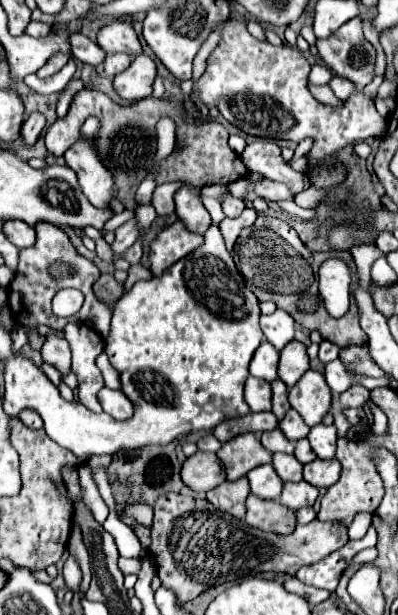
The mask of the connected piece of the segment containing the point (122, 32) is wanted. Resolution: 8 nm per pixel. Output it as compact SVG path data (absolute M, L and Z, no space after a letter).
M111 20L97 32L97 44L107 52L125 52L125 54L141 54L139 38L129 22L123 20Z

